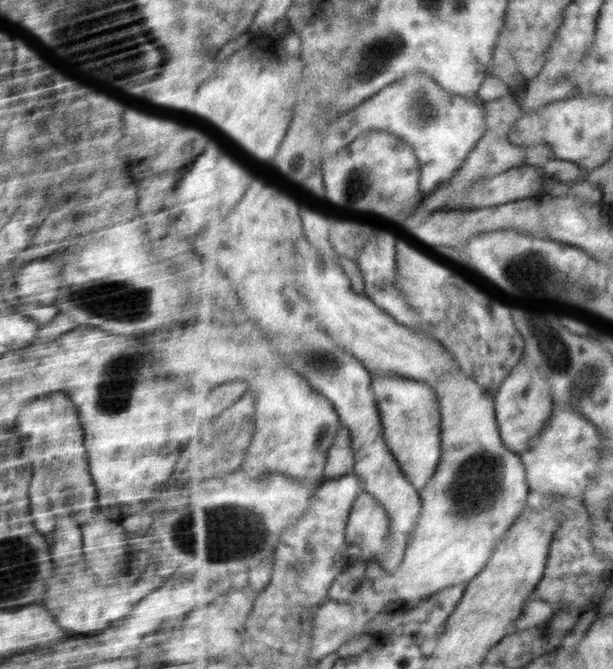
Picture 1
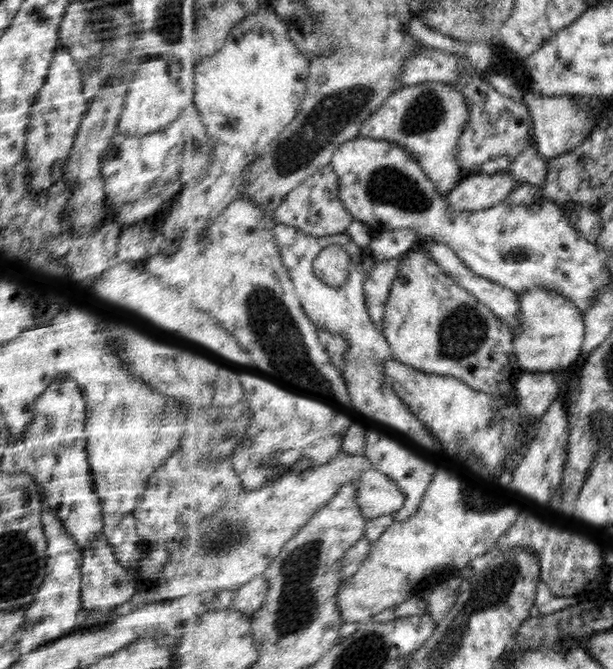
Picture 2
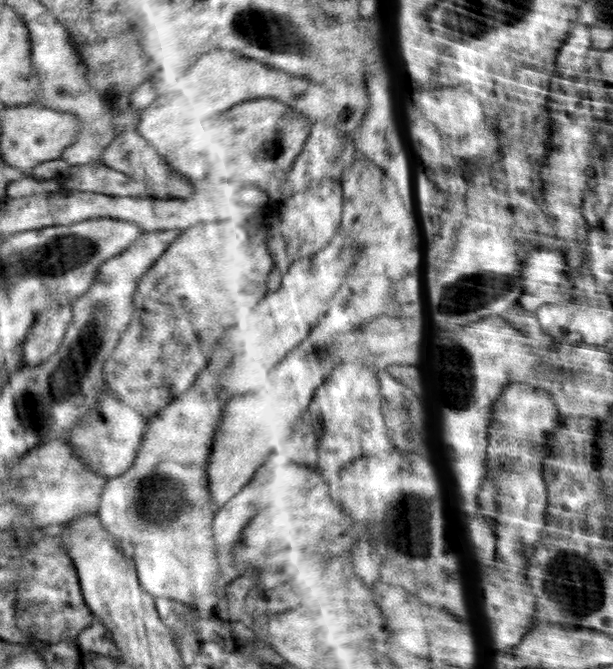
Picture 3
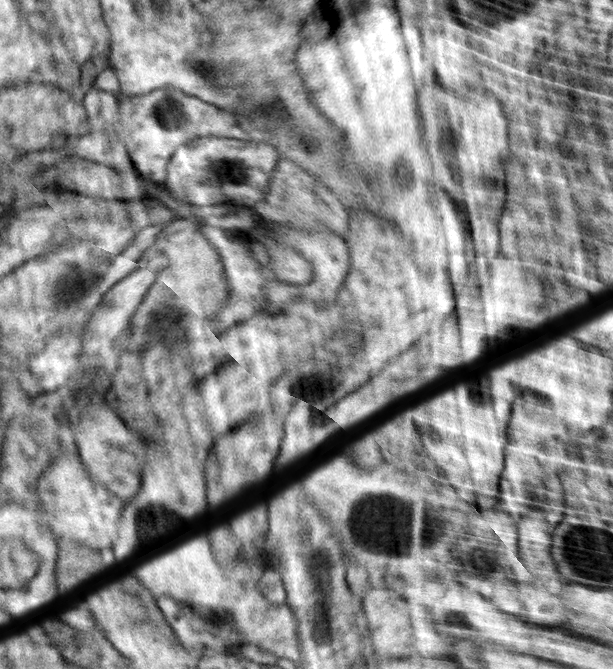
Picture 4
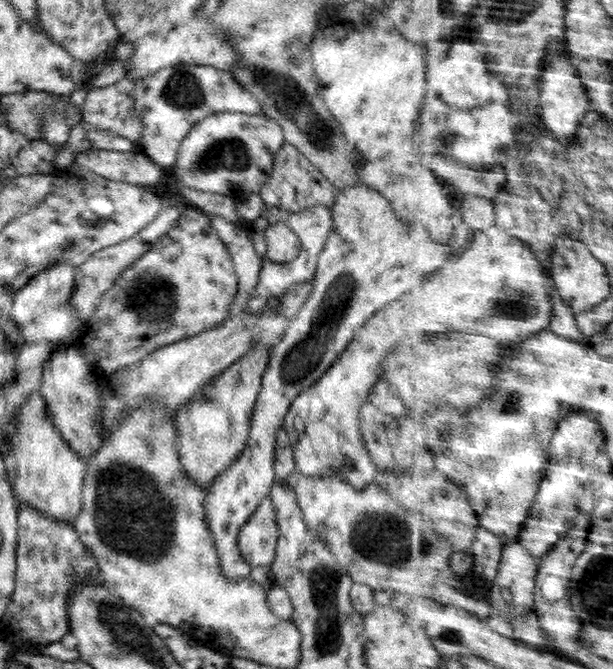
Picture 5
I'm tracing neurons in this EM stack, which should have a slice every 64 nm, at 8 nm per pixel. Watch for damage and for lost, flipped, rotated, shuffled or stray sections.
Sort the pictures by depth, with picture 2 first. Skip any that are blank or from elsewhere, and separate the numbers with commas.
2, 5, 4, 1, 3

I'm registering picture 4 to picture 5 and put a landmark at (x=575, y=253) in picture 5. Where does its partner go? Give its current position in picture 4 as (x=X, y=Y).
(x=566, y=284)

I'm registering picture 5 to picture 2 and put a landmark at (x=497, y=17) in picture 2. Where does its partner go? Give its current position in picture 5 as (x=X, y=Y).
(x=114, y=13)

